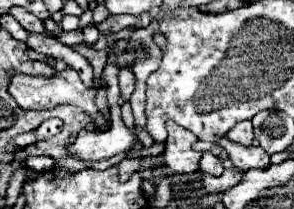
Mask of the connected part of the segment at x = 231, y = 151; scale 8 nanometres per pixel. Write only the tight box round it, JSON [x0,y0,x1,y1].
[219,137,269,171]

